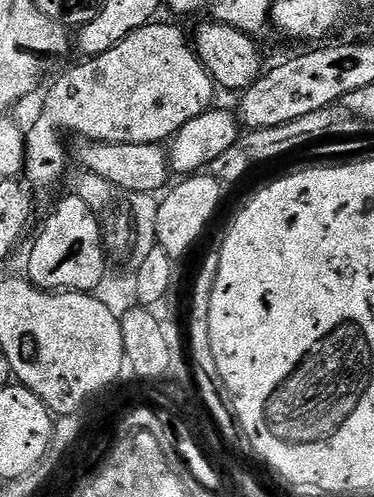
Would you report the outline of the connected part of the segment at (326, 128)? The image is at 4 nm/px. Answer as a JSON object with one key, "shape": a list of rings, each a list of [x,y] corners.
{"shape":[[[343,105],[323,107],[322,110],[306,114],[305,117],[284,123],[282,126],[251,129],[241,133],[234,145],[209,165],[208,172],[220,183],[228,186],[240,181],[252,168],[260,164],[284,156],[304,145],[307,147],[323,139],[351,135],[357,131],[356,127],[358,127],[356,118],[349,115]]]}

